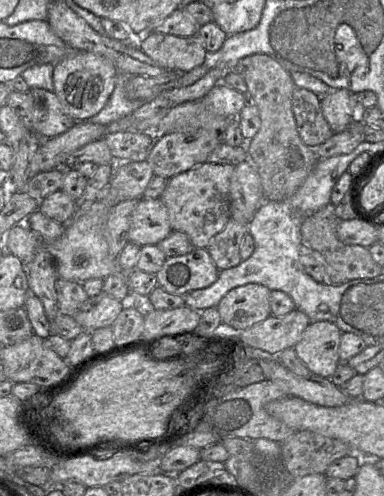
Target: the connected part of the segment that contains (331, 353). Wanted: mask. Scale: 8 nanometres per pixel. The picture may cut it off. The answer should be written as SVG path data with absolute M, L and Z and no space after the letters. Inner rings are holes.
M330 321L310 323L294 346L295 353L313 375L330 378L341 363L341 334Z

